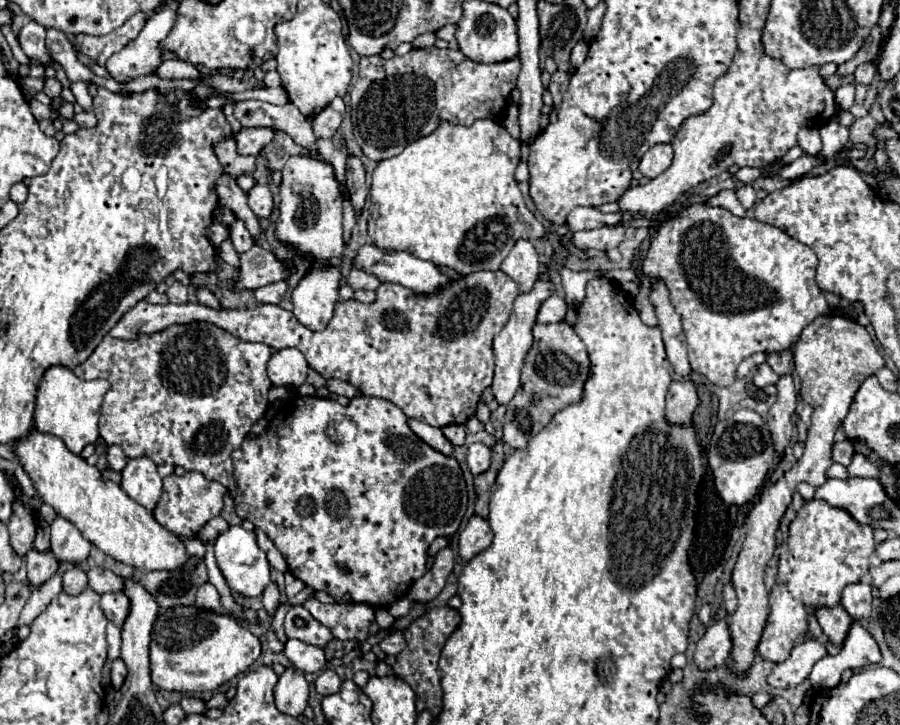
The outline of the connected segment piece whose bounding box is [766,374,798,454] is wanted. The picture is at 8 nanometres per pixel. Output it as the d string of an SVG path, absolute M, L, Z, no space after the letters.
M790 374L782 376L778 380L776 388L778 388L778 398L776 398L776 404L772 404L766 420L768 420L770 432L772 432L772 442L778 450L778 454L782 454L784 448L790 444L792 414L798 404L798 394L796 394L796 388L794 388Z

